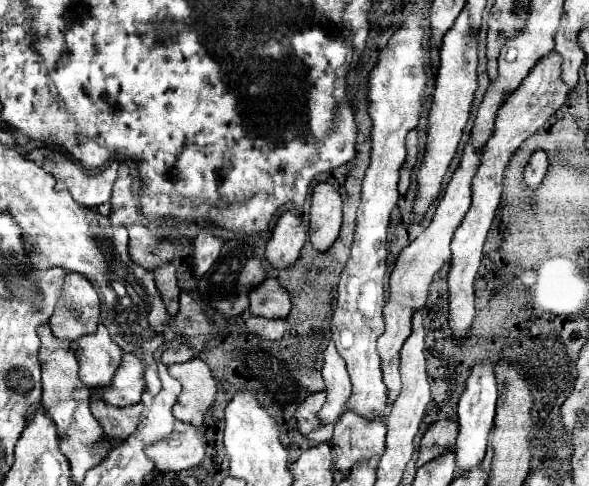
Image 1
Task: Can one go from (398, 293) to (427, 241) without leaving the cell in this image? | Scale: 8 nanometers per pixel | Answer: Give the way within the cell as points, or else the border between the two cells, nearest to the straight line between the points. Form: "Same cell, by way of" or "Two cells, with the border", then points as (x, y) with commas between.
Same cell, by way of (418, 268)

